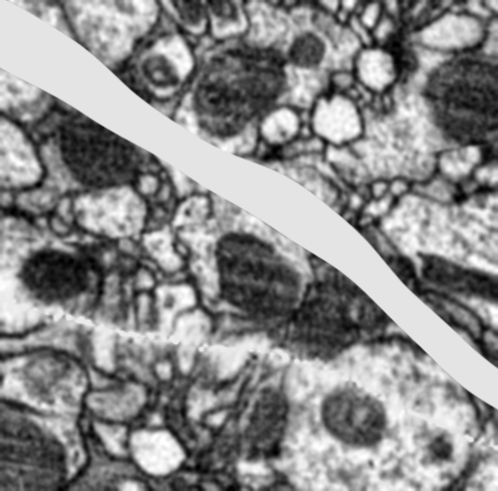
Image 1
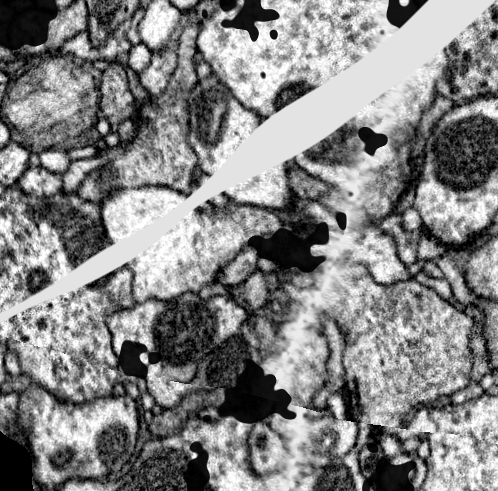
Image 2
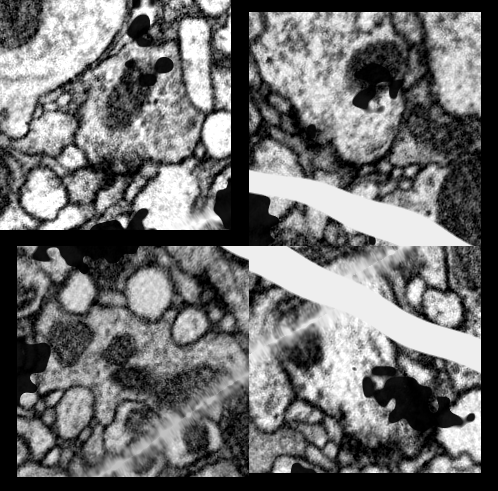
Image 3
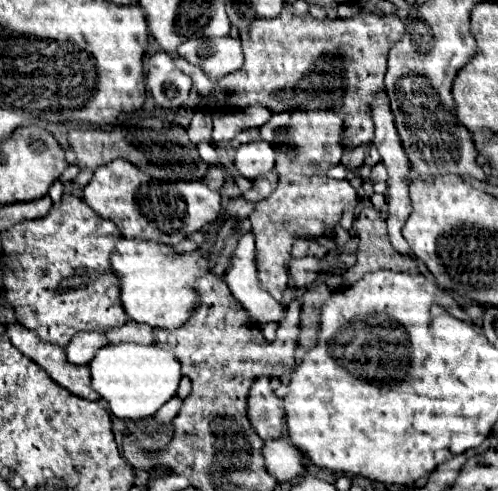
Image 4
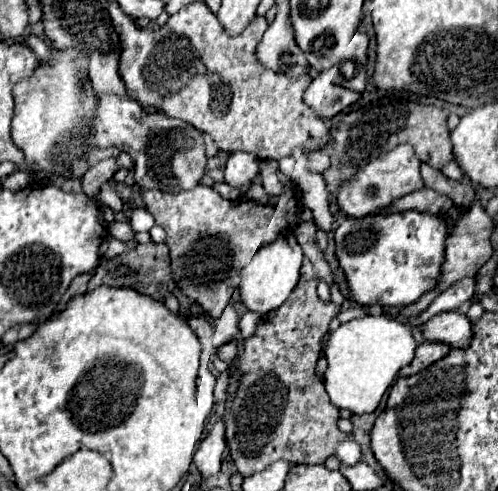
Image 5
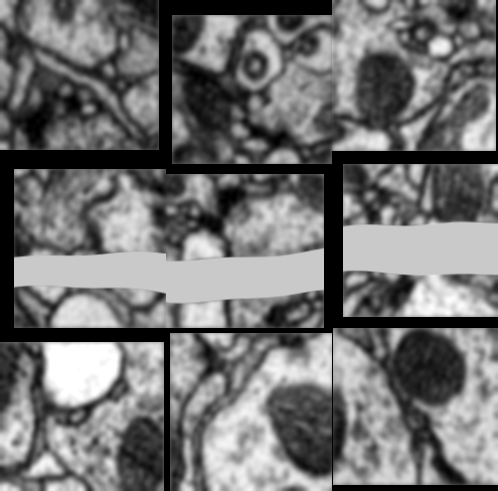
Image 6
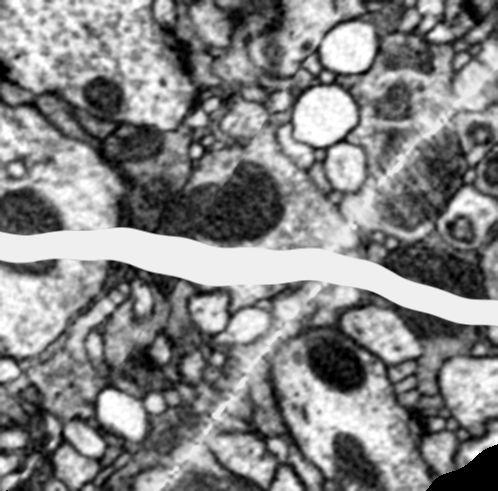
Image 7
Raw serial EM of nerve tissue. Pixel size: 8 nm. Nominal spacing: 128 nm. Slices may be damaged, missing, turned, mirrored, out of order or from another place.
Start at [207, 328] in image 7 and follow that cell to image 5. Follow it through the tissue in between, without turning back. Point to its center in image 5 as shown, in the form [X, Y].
[273, 274]

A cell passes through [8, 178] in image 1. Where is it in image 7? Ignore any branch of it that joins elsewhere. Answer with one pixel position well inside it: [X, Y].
[475, 391]

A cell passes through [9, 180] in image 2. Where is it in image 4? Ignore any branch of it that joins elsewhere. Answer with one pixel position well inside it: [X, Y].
[51, 359]

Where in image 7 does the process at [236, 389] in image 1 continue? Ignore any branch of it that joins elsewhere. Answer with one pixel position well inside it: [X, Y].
[123, 342]

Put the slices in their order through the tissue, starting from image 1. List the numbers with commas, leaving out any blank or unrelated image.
1, 7, 3, 5, 6, 4, 2

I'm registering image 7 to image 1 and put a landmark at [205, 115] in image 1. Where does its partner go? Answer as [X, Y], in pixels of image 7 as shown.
[406, 215]

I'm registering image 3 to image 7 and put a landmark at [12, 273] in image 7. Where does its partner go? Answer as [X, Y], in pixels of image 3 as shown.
[51, 2]

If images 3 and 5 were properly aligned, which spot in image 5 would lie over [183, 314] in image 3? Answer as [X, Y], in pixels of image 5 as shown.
[233, 168]

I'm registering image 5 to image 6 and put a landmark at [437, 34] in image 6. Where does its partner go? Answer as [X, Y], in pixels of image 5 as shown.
[136, 5]

